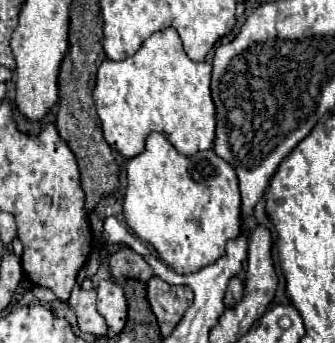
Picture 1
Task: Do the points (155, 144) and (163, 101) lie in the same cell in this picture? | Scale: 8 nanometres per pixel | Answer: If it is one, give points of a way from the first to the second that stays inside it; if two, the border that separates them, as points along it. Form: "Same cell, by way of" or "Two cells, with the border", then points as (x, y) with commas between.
Two cells, with the border (127, 160), (143, 152), (145, 140), (151, 132), (163, 134), (185, 156), (192, 156), (203, 150), (213, 149)

